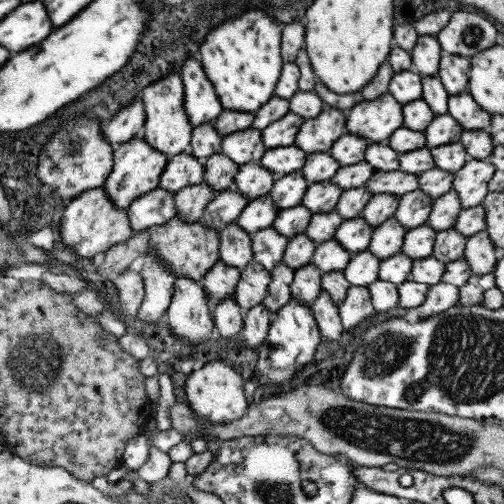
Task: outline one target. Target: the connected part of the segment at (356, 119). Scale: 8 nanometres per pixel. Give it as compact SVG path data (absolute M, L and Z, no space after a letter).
M388 92L375 100L362 99L351 108L345 131L371 143L386 143L397 128L403 126L402 104Z

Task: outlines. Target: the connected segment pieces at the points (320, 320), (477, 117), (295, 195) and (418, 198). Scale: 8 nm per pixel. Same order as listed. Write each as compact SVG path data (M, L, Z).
M321 289L319 296L315 297L310 310L320 337L327 340L327 342L337 340L341 332L343 332L343 328L339 320L337 306L331 302L331 298L329 298L329 294L325 290Z
M467 93L455 94L447 98L447 114L454 118L462 130L483 130L488 132L490 115L483 112L471 95Z
M291 172L275 178L268 196L278 210L294 208L302 202L307 186L301 172Z
M417 188L403 193L403 196L398 198L394 218L406 230L426 224L433 202L426 195Z

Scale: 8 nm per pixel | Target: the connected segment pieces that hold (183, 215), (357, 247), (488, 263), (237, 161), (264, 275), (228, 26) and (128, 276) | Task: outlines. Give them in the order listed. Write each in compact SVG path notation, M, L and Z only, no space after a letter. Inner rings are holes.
M203 182L177 190L173 195L176 216L183 222L189 222L189 224L199 221L205 206L213 196L213 190Z
M361 217L345 220L335 229L333 238L345 248L347 252L363 252L368 247L372 227Z
M486 230L466 237L462 258L469 266L470 275L482 276L492 273L497 259Z
M251 127L226 135L220 145L220 154L228 157L237 167L257 164L264 153L261 132Z
M251 260L243 267L239 270L240 276L234 289L235 302L242 313L262 302L270 282L270 274L255 260Z
M250 6L237 15L221 21L217 28L213 28L211 32L207 33L209 36L200 45L197 58L207 80L215 88L215 94L217 94L223 109L254 113L274 95L273 88L275 88L275 83L281 74L283 63L279 52L281 29L281 24L275 18L260 8Z
M125 270L120 276L117 276L112 282L117 290L117 304L121 312L135 318L138 306L143 301L144 289L142 279L139 273L133 270Z

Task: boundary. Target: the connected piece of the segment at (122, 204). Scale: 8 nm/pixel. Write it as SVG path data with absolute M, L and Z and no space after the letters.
M142 135L134 137L129 142L124 142L112 150L112 170L102 185L107 199L115 209L127 209L133 200L141 194L158 187L159 176L163 172L168 158L151 149L143 140Z

